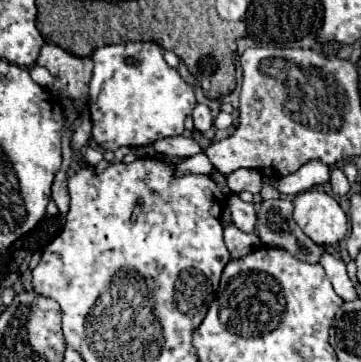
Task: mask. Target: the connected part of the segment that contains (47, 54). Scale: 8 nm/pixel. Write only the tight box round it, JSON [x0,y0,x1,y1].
[38,44,94,102]

